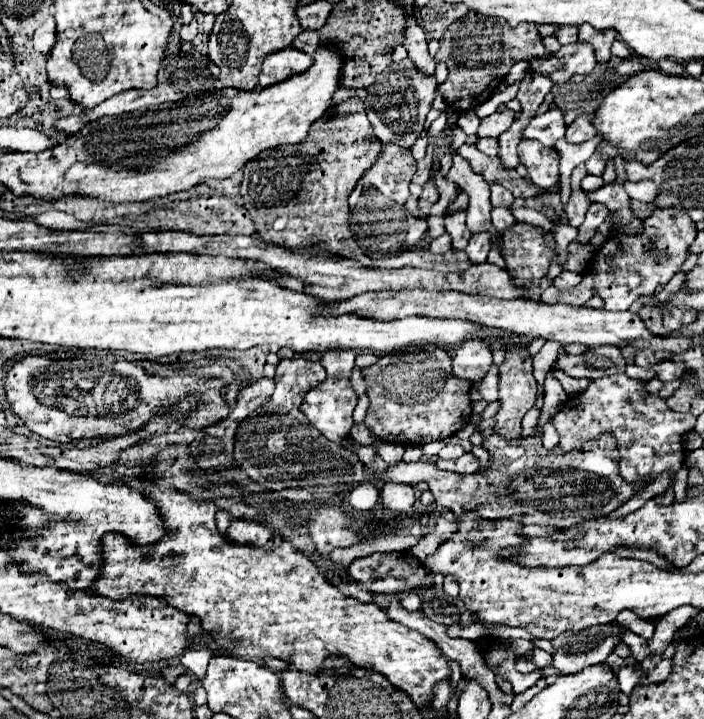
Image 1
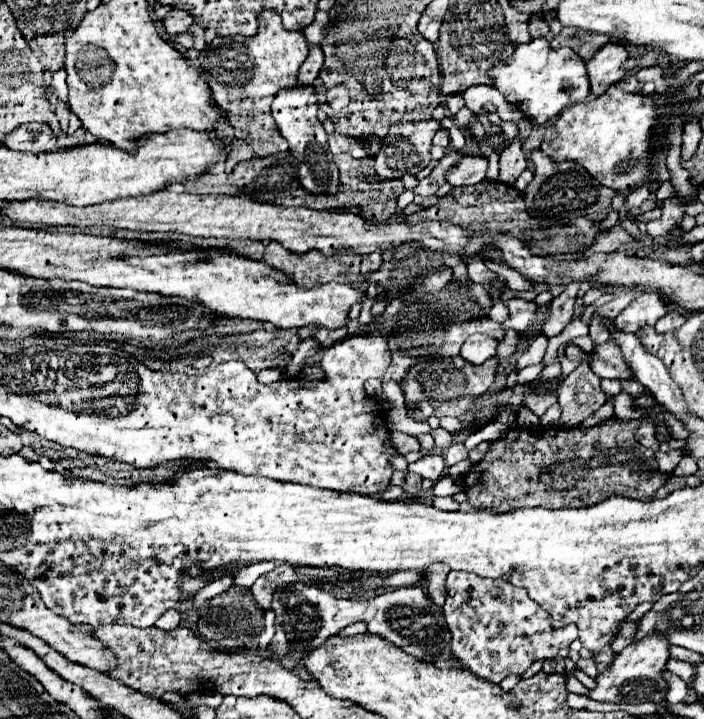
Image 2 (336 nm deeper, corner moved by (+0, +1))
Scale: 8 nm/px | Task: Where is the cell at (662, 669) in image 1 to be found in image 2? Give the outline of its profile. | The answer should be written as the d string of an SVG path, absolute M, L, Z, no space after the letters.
M650 635L638 643L630 643L622 653L614 657L606 673L598 673L596 687L588 691L588 697L608 703L644 703L644 701L658 703L668 687L666 681L660 677L660 671L666 667L666 659L668 659L668 641L658 635Z

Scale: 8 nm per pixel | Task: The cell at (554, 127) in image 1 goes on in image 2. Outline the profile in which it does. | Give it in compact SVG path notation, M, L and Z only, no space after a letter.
M462 157L458 165L446 175L448 183L454 187L460 185L476 185L484 181L488 169L488 159L486 157Z

